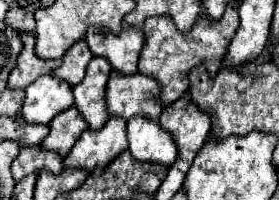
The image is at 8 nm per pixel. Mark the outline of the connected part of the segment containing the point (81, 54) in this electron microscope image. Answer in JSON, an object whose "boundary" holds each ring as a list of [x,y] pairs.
{"boundary":[[[78,40],[76,44],[72,44],[72,48],[68,48],[68,52],[62,58],[62,66],[58,66],[52,74],[66,80],[68,84],[76,86],[82,82],[84,74],[86,74],[86,66],[92,60],[92,52],[86,44],[86,40]]]}

